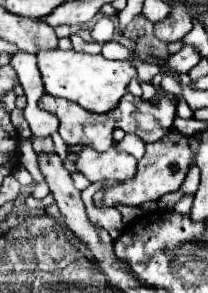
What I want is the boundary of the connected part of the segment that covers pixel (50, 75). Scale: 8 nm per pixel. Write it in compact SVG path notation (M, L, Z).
M38 49L36 59L46 93L74 101L92 113L106 113L114 109L126 93L128 81L136 77L136 69L130 65L130 61L110 61L102 55L86 55L62 49Z

